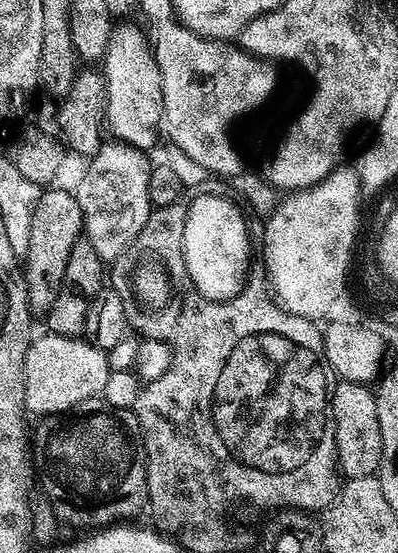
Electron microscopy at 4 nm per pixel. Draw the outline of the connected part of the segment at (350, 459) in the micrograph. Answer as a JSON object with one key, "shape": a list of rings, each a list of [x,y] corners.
{"shape":[[[336,382],[331,388],[331,421],[335,425],[338,470],[347,479],[375,475],[381,461],[381,431],[377,426],[374,390],[366,383]]]}

